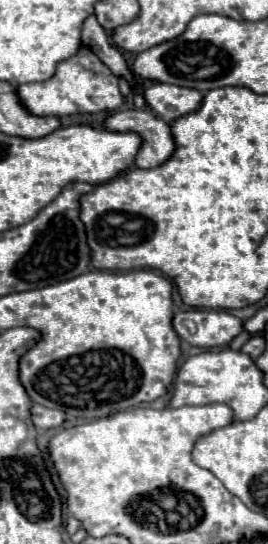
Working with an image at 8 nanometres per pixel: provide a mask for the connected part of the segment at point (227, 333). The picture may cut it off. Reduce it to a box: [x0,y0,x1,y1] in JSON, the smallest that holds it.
[172,309,242,349]

